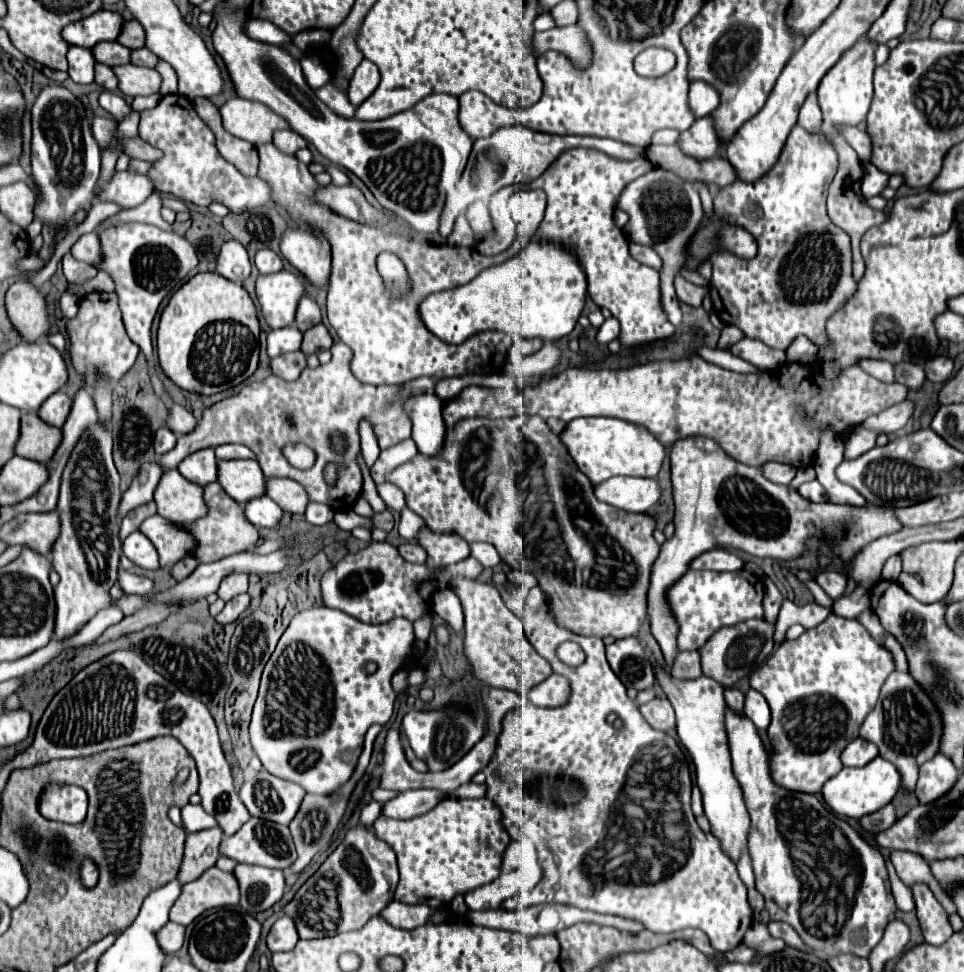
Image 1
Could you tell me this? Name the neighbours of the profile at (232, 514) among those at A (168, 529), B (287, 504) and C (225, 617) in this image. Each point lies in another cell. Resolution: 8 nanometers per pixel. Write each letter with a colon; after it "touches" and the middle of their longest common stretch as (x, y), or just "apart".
A: touches (193, 539)
B: apart
C: apart

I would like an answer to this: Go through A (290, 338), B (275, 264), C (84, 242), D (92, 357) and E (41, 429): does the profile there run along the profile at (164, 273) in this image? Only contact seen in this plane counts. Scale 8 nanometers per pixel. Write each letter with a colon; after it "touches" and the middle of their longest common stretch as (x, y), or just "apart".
A: apart
B: apart
C: touches (102, 249)
D: touches (124, 324)
E: apart

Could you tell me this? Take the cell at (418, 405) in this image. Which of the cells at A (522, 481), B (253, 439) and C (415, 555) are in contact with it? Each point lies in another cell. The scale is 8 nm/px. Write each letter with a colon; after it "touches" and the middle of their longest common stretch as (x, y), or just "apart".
A: touches (441, 449)
B: touches (408, 418)
C: apart

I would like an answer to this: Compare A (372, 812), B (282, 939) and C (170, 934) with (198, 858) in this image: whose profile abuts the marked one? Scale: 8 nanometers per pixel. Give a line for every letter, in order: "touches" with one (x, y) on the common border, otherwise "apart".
A: apart
B: apart
C: apart

